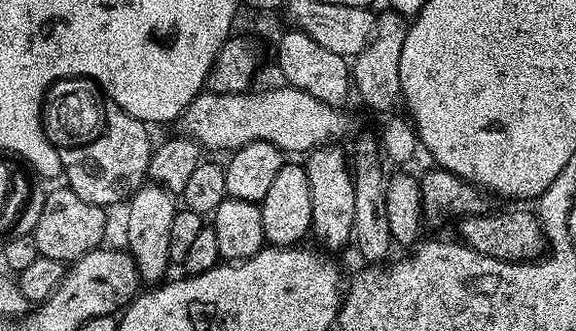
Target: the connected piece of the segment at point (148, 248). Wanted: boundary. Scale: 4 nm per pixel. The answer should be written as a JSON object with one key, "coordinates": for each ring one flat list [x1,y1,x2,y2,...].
{"coordinates":[[146,182,129,197,127,207,129,207,129,217,125,220,125,240,129,243,127,251,133,257,142,281,149,286,156,285,166,279,165,271,171,268,169,258,171,222,175,222,175,214,179,211,178,201,168,188]]}

